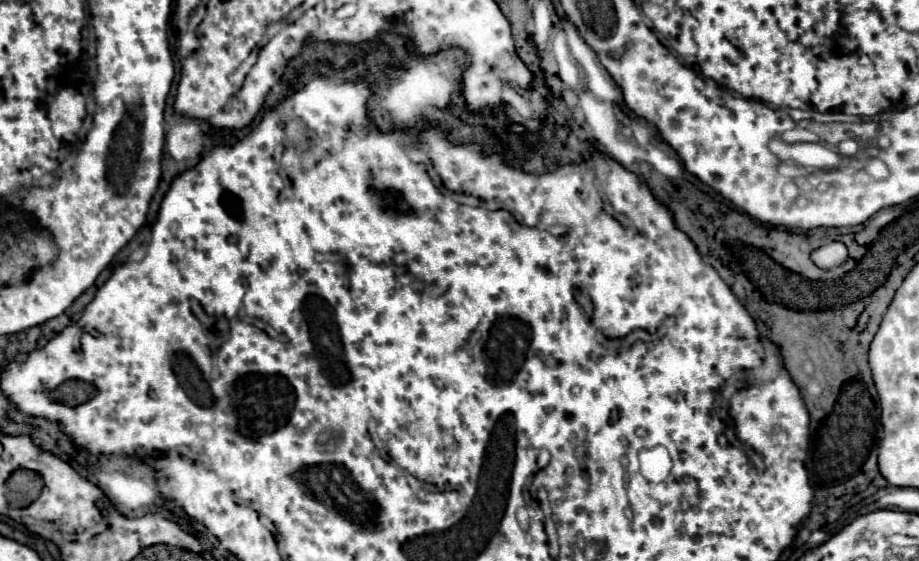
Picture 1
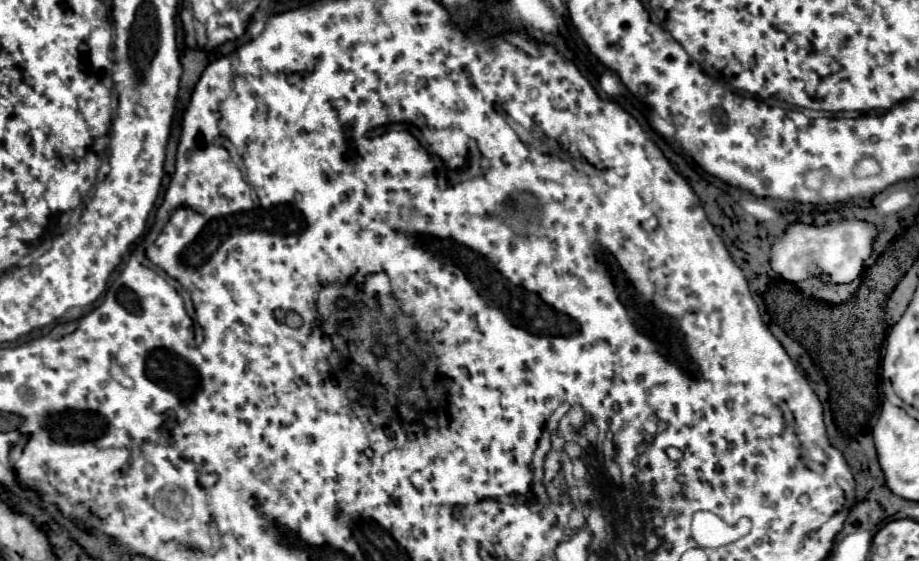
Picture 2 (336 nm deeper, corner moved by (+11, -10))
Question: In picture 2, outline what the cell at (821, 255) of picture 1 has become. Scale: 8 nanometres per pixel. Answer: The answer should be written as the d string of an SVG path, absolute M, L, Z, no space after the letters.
M842 219L838 223L808 225L802 221L784 227L782 235L776 237L770 251L770 267L780 277L790 283L798 284L808 277L824 279L830 285L852 283L862 275L864 263L870 259L874 241L878 239L878 227L868 221Z

